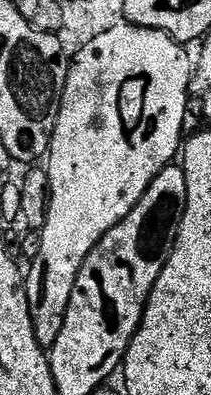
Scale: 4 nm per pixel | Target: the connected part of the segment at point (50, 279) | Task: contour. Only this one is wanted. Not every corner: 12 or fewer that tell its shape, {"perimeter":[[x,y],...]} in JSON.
{"perimeter":[[102,29],[65,71],[24,283],[55,344],[87,256],[178,157],[194,63]]}

